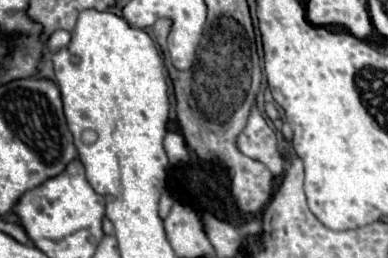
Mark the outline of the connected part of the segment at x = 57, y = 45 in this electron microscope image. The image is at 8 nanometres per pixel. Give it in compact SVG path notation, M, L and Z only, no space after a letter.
M56 30L56 32L50 36L50 40L48 40L48 50L50 50L50 52L60 50L60 48L68 46L68 42L70 42L70 32L66 32L66 30Z

